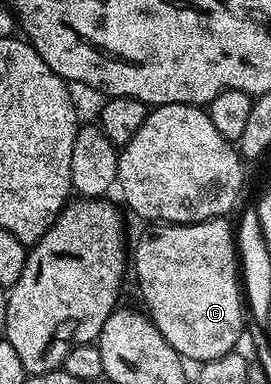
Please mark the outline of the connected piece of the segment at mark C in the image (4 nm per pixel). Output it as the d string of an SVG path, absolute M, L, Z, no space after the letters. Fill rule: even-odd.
M209 218L207 222L193 222L187 226L158 224L150 228L132 250L132 274L138 277L138 290L146 301L145 313L150 315L164 340L168 340L183 359L194 364L211 362L231 353L242 334L244 290L240 285L236 234L228 223L226 218Z

